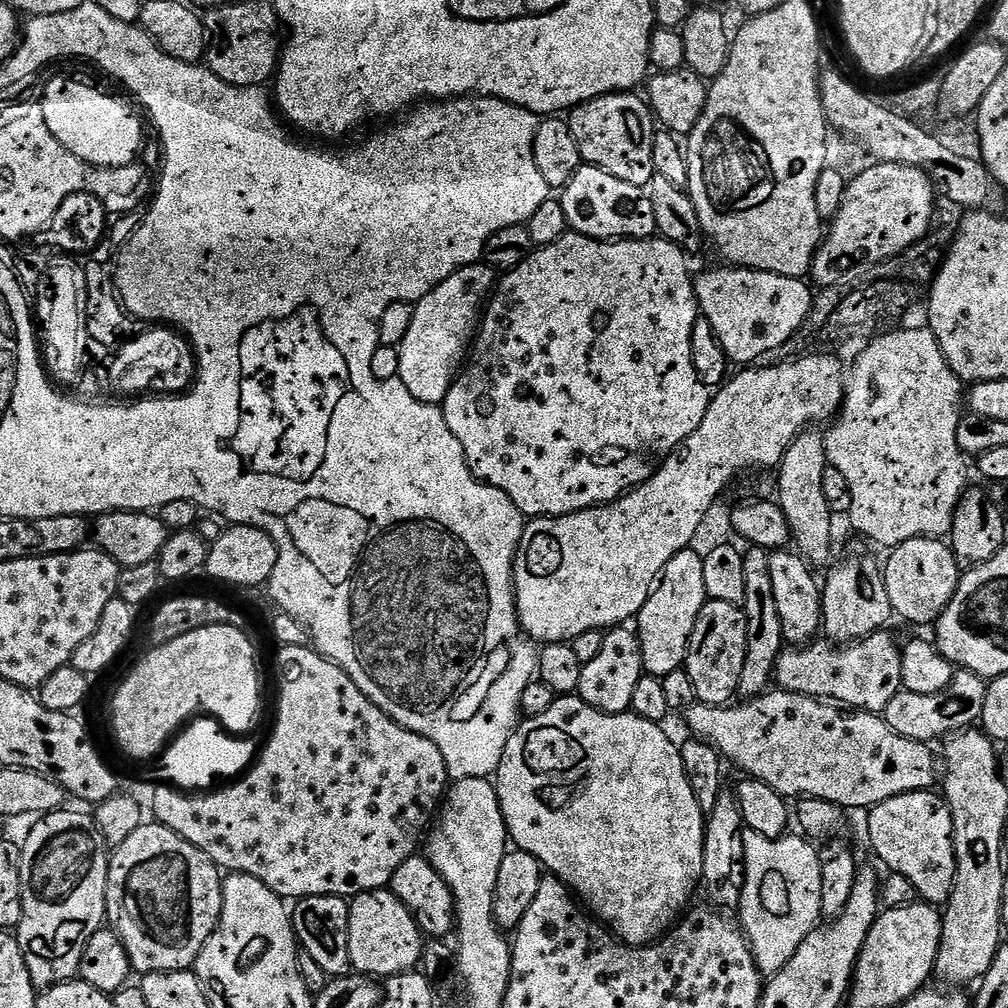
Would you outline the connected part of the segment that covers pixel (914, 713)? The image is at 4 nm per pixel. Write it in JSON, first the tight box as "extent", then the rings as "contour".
{"extent":[882,670,987,742],"contour":[[[960,670],[953,675],[950,686],[938,694],[914,694],[903,690],[894,694],[882,715],[890,730],[911,740],[933,742],[939,736],[948,738],[957,732],[971,729],[980,719],[982,706],[986,706],[987,693],[985,677]]]}

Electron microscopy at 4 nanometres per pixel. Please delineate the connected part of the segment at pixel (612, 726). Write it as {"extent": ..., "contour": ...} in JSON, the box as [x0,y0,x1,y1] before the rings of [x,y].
{"extent":[494,694,706,946],"contour":[[[564,694],[554,701],[550,710],[546,710],[546,714],[527,717],[517,727],[510,742],[506,742],[500,769],[494,773],[498,802],[504,815],[504,824],[508,828],[511,843],[519,851],[534,854],[534,858],[538,858],[538,862],[551,875],[568,885],[569,889],[583,901],[586,908],[586,903],[588,903],[587,911],[597,921],[610,926],[611,931],[623,943],[633,946],[647,946],[661,939],[677,923],[678,917],[681,915],[680,908],[689,907],[689,905],[687,906],[688,899],[695,894],[696,888],[698,892],[702,884],[706,814],[698,806],[698,798],[694,798],[694,790],[690,790],[690,782],[686,778],[686,770],[682,766],[680,748],[663,732],[664,730],[659,724],[650,722],[641,716],[635,716],[631,710],[600,712],[597,708],[592,708],[585,700],[580,699],[579,695]]]}

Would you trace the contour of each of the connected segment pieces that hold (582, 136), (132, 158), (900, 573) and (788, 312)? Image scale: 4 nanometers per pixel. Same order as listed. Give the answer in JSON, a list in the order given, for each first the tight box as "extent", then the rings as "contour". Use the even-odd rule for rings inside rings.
[{"extent":[567,92,658,188],"contour":[[[612,92],[608,96],[599,96],[571,109],[567,121],[584,164],[593,164],[595,168],[606,170],[606,174],[614,174],[614,178],[622,178],[622,182],[644,188],[651,185],[656,175],[654,138],[658,124],[647,99],[636,95],[640,94]]]},{"extent":[40,78,146,168],"contour":[[[52,78],[43,85],[40,105],[50,134],[82,162],[96,168],[127,168],[137,163],[136,155],[139,152],[141,155],[146,140],[146,128],[141,117],[139,120],[122,101],[76,80]]]},{"extent":[882,536,962,625],"contour":[[[923,536],[902,542],[887,556],[888,561],[883,561],[882,571],[893,613],[908,624],[935,625],[946,606],[950,606],[960,585],[962,573],[951,547],[943,539]]]},{"extent":[695,266,813,366],"contour":[[[739,266],[723,267],[695,277],[698,312],[710,322],[729,361],[733,365],[740,364],[736,366],[752,366],[763,361],[760,360],[763,356],[778,351],[787,340],[789,343],[813,315],[813,289],[795,276],[779,276]]]}]

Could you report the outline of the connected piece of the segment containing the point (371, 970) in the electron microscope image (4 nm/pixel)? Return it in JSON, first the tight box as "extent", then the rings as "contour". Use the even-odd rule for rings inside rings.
{"extent":[350,890,426,978],"contour":[[[390,890],[363,892],[351,897],[350,910],[350,962],[357,973],[372,978],[397,976],[399,972],[411,972],[421,963],[426,937],[416,924],[410,910]]]}

